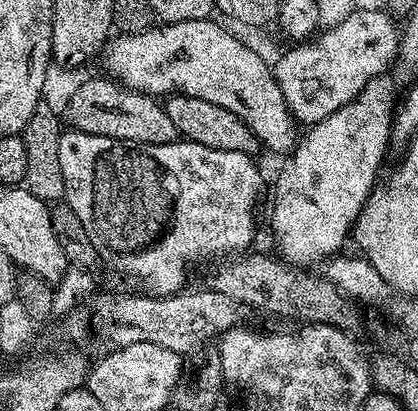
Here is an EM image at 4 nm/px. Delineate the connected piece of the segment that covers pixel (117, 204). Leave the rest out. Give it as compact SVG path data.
M74 130L64 131L61 138L61 174L65 174L65 190L63 191L65 202L70 208L78 210L81 222L95 247L96 257L102 263L104 260L109 267L116 268L117 271L124 272L135 280L140 280L147 287L144 289L148 293L164 298L184 291L186 284L183 283L187 280L187 264L195 264L198 260L207 262L212 258L227 258L252 247L251 239L255 236L255 203L258 202L259 191L263 188L263 176L253 161L255 160L245 153L233 150L213 150L208 146L201 146L195 141L182 138L168 144L140 144Z

